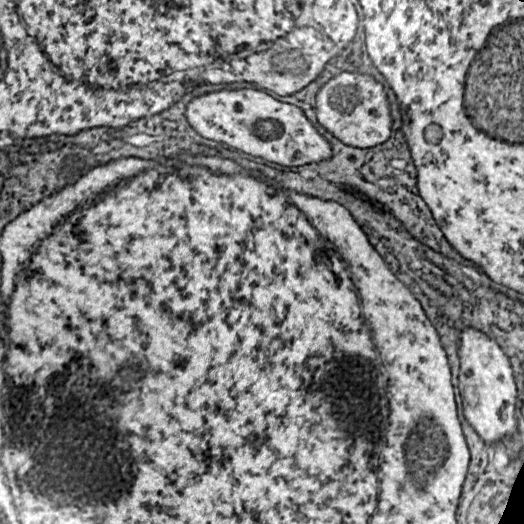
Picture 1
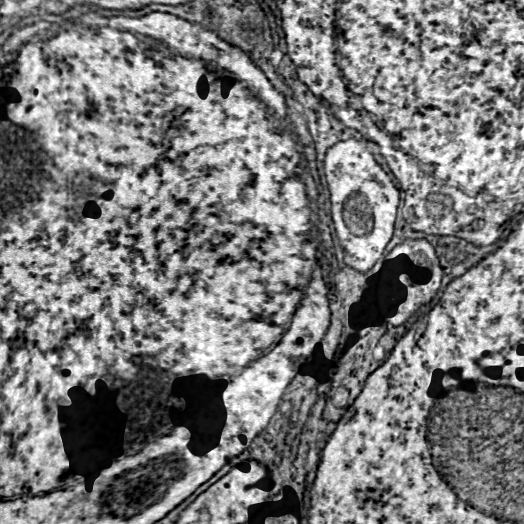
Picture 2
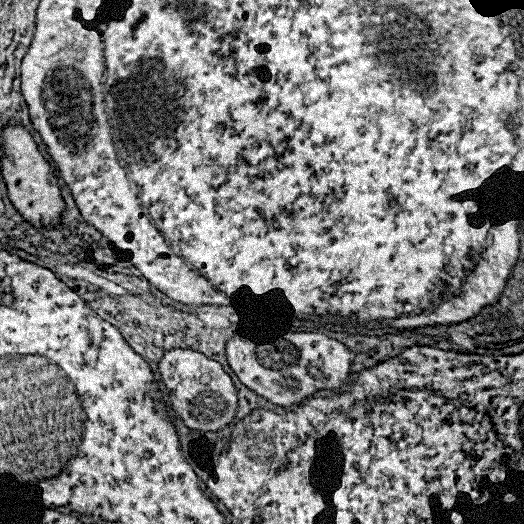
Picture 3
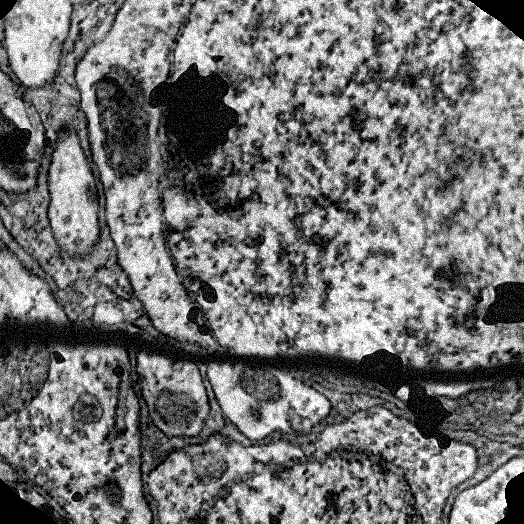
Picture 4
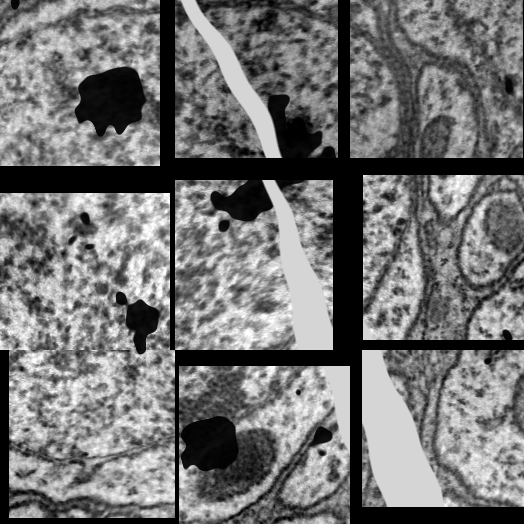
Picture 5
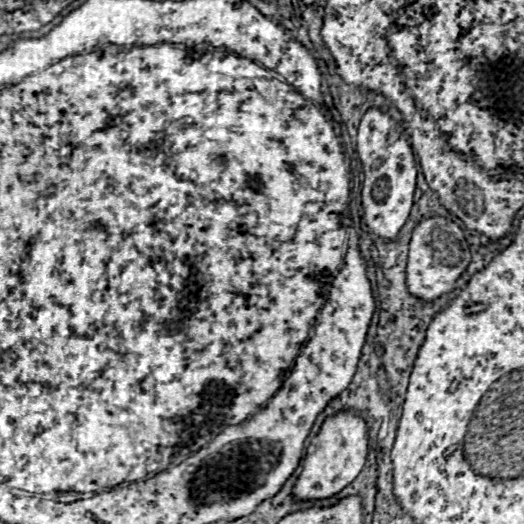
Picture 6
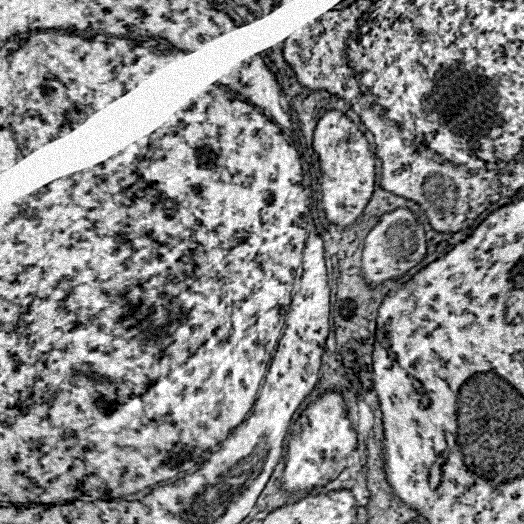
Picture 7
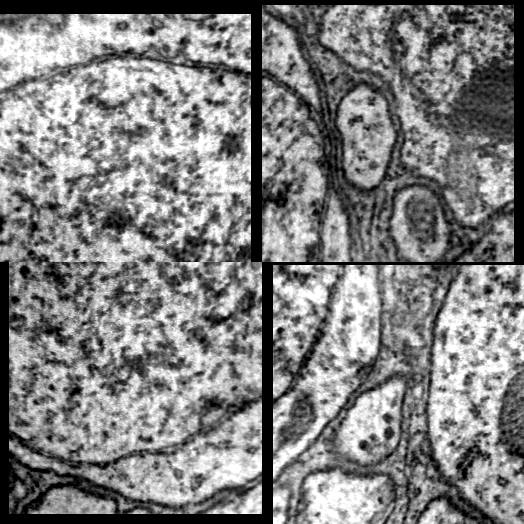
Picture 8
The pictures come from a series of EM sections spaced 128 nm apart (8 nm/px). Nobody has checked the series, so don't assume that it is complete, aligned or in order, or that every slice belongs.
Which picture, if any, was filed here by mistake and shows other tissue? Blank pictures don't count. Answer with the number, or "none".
none

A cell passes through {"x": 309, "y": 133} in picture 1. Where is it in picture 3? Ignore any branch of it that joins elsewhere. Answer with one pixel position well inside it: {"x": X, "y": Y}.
{"x": 319, "y": 362}

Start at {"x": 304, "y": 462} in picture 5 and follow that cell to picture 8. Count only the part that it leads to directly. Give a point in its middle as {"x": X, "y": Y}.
{"x": 372, "y": 432}

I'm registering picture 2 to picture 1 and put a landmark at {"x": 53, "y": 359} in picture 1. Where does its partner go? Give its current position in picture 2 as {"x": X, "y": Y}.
{"x": 53, "y": 99}

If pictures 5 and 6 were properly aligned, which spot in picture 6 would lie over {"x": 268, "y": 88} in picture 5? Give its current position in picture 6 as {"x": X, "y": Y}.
{"x": 225, "y": 135}

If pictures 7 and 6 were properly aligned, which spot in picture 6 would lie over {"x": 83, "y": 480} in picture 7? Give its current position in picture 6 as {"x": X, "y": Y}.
{"x": 113, "y": 465}

